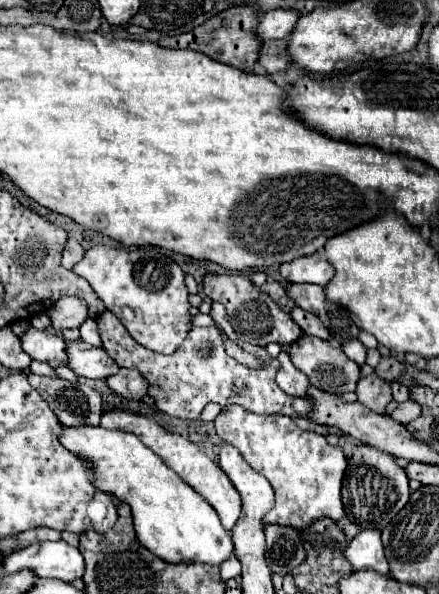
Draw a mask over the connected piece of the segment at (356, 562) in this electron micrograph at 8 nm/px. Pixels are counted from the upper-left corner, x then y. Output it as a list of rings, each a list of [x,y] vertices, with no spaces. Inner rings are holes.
[[[362,530],[346,548],[346,560],[352,564],[354,572],[374,570],[388,576],[388,562],[384,558],[384,548],[378,530]]]

